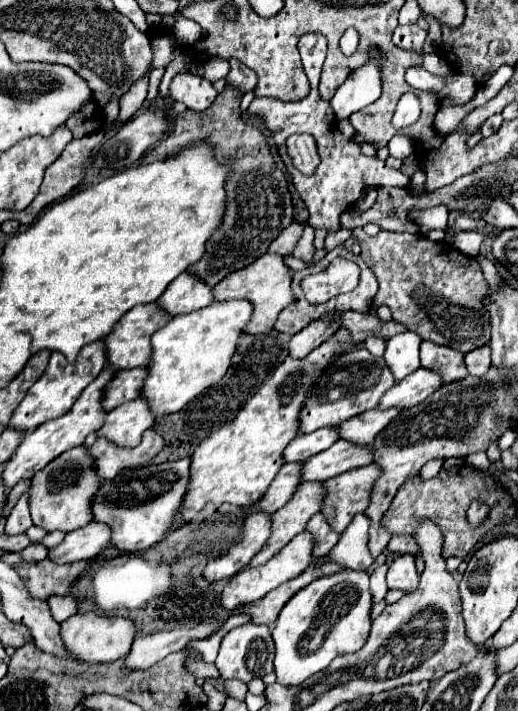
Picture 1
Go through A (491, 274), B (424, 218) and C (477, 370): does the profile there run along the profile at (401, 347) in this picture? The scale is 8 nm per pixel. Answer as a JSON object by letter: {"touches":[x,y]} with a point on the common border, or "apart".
{"A":"apart","B":"apart","C":"apart"}

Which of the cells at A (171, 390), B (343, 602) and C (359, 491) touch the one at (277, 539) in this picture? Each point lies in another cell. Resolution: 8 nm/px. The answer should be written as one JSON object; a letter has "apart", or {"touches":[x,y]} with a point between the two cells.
{"A":"apart","B":"apart","C":{"touches":[323,496]}}

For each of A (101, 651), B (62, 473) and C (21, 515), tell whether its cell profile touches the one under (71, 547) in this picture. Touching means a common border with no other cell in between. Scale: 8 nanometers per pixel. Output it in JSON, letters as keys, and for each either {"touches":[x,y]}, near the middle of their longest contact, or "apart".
{"A":"apart","B":{"touches":[80,527]},"C":"apart"}

